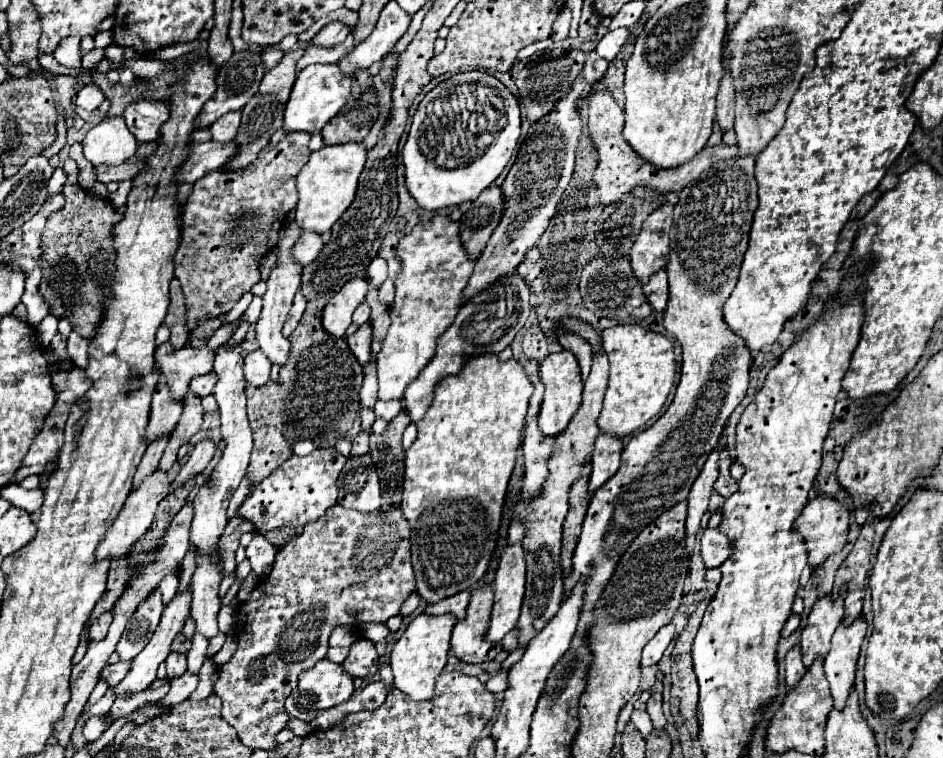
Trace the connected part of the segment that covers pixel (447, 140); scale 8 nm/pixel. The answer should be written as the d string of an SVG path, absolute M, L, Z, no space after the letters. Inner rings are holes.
M479 70L449 76L431 92L427 92L415 110L409 138L403 146L405 184L409 194L425 210L439 210L463 202L473 202L489 184L495 182L495 178L507 166L517 146L519 132L519 104L515 96L495 76Z

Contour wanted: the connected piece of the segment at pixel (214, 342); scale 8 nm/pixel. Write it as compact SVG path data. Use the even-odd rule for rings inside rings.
M225 323L221 325L221 327L214 332L211 338L209 338L207 346L210 349L214 349L215 347L225 343L233 333L233 328L235 328L235 324L233 323Z

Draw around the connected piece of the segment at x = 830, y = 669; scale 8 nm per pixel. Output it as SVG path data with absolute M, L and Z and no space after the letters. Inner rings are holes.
M859 616L849 626L845 622L839 622L831 638L831 648L827 652L823 668L827 682L831 686L835 708L839 710L845 706L847 694L855 684L855 664L859 658L865 632L867 632L867 622L863 616Z

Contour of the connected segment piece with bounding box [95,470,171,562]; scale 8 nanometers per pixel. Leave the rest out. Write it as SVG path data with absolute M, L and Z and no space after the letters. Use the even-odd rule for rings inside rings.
M157 470L155 474L151 474L151 478L147 478L147 482L143 482L143 484L139 486L139 490L135 490L135 492L129 494L125 506L123 506L121 512L117 514L117 518L115 518L111 530L107 532L105 540L97 546L97 552L95 552L97 562L103 562L103 560L115 562L115 560L123 558L123 556L131 550L131 546L149 530L149 526L151 526L151 522L153 522L153 514L155 514L155 510L157 510L157 504L169 494L169 482L171 482L171 480L167 478L167 474Z

